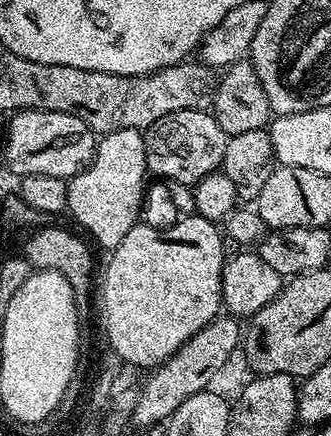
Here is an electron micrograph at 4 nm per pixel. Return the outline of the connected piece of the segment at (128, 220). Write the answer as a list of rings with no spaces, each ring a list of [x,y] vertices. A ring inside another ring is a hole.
[[[125,128],[121,132],[104,134],[98,139],[93,160],[77,177],[67,183],[67,210],[91,233],[90,241],[95,246],[104,246],[104,251],[107,252],[113,251],[140,221],[139,209],[143,206],[143,185],[146,184],[147,178],[149,179],[149,171],[145,156],[144,131]]]

